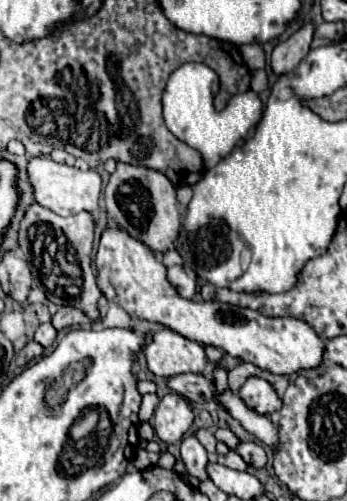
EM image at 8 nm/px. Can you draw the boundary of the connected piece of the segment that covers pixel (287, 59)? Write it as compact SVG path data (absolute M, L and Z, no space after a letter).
M306 22L296 34L292 34L286 42L280 42L272 52L272 70L276 74L292 72L300 60L308 54L312 38L314 38L314 22Z

